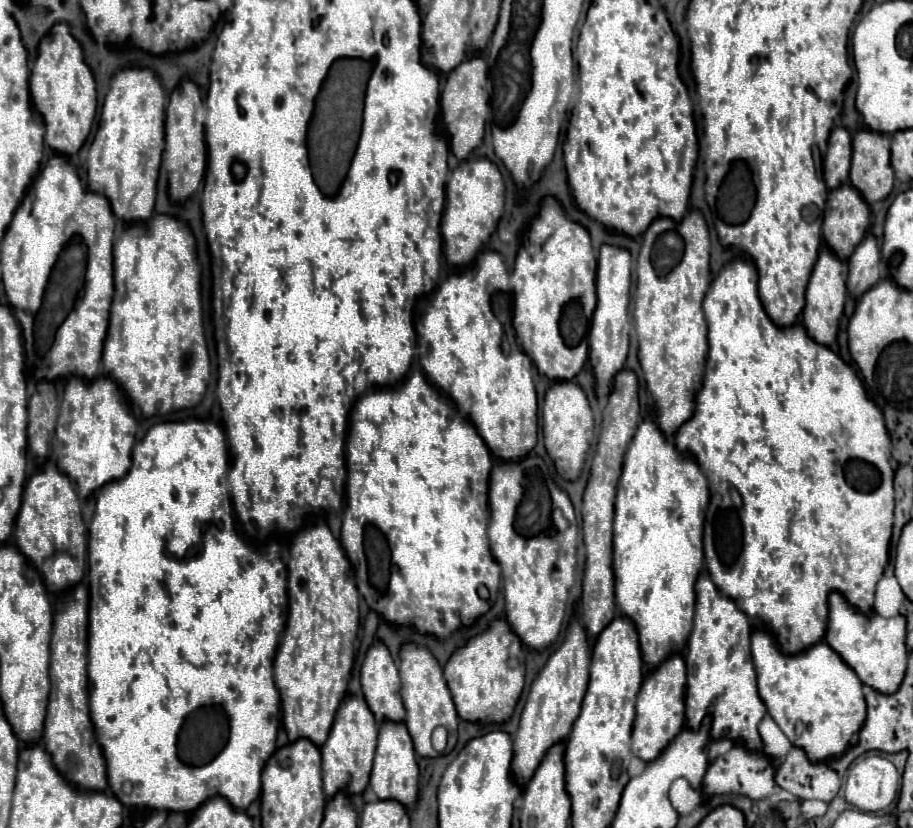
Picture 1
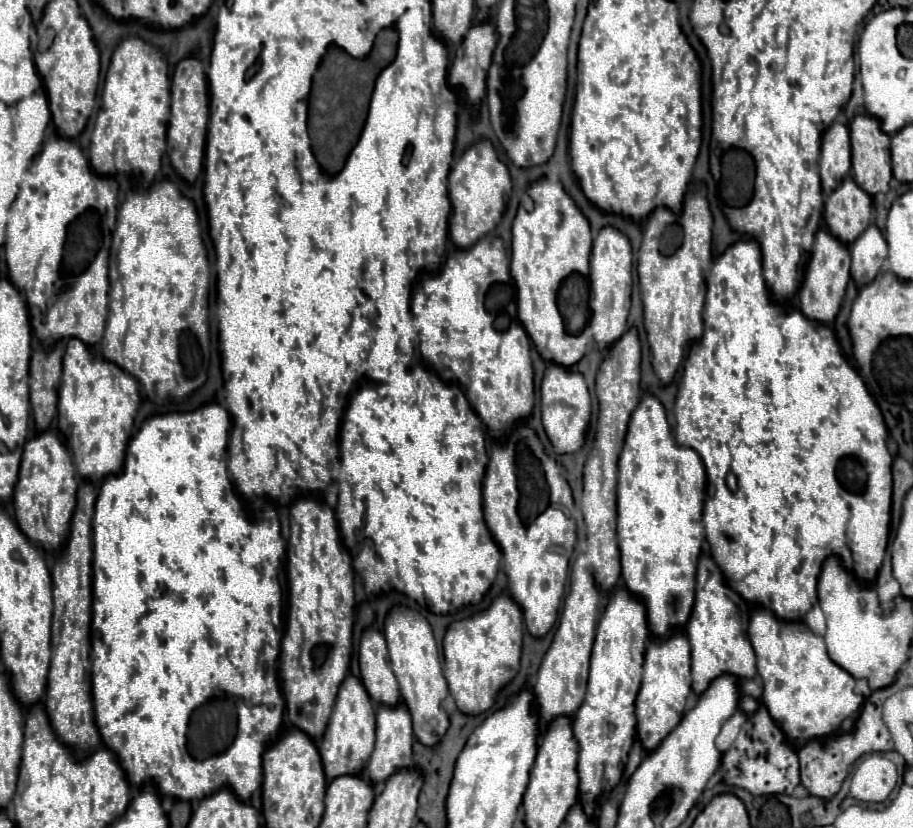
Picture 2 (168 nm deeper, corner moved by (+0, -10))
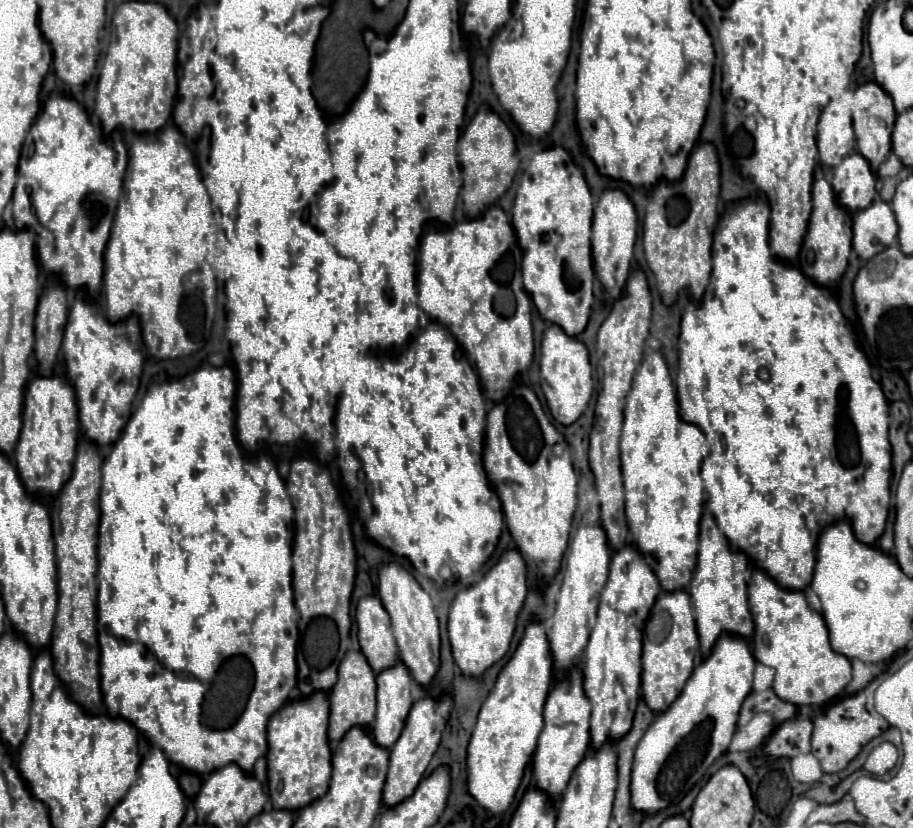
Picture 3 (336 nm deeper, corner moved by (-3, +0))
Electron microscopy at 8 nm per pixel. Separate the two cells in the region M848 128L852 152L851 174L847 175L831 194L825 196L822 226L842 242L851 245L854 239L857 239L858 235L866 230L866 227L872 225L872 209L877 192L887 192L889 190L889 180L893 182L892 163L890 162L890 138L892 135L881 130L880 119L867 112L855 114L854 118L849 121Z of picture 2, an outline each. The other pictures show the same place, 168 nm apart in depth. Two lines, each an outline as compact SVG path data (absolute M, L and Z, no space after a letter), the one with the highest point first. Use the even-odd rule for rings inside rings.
M867 112L855 114L854 118L849 121L848 128L852 152L850 173L860 188L875 198L877 192L889 190L889 180L893 182L892 163L890 162L890 138L892 135L881 130L880 119Z
M847 175L831 194L825 196L822 226L847 245L872 225L875 198Z

